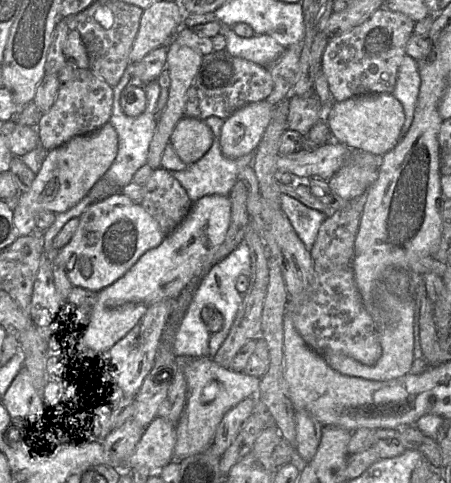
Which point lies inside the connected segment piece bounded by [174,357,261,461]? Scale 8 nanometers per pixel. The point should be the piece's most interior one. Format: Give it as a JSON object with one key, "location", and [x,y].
{"location":[212,390]}

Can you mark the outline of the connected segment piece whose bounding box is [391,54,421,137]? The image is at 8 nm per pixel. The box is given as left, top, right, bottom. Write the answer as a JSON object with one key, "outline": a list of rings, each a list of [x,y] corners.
{"outline":[[[406,54],[399,66],[396,84],[391,93],[402,104],[405,113],[405,122],[401,130],[402,137],[413,122],[420,85],[417,61]]]}

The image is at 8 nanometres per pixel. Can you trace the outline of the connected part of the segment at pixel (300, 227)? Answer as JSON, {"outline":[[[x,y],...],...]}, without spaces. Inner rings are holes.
{"outline":[[[285,193],[280,195],[280,208],[287,216],[298,237],[309,250],[313,246],[319,228],[326,216]]]}

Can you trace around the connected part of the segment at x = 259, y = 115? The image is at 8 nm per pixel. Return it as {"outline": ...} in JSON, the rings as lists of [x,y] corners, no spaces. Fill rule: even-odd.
{"outline":[[[261,100],[240,108],[225,119],[220,133],[223,155],[239,158],[253,154],[271,120],[273,107]]]}

